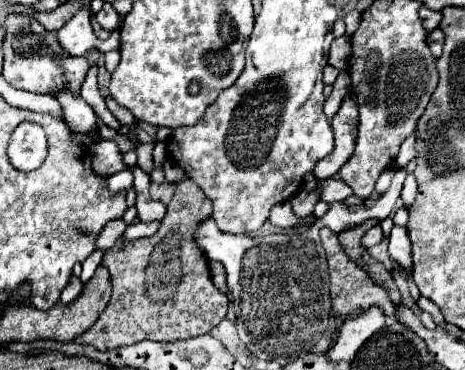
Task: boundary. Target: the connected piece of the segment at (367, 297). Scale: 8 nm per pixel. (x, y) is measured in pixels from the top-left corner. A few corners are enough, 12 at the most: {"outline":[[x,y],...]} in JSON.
{"outline":[[323,227],[331,299],[343,319],[393,303],[371,277],[343,253],[337,233]]}

